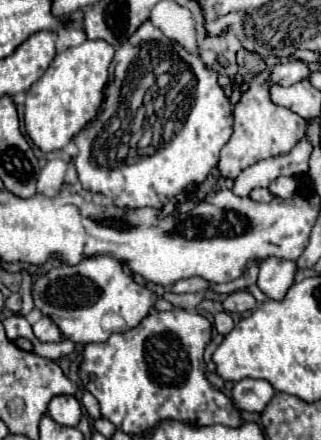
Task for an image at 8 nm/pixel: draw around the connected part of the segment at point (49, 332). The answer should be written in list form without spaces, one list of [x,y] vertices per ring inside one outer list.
[[[42,316],[32,328],[34,328],[34,336],[40,342],[60,342],[62,340],[62,334],[60,334],[58,326],[48,316]]]

